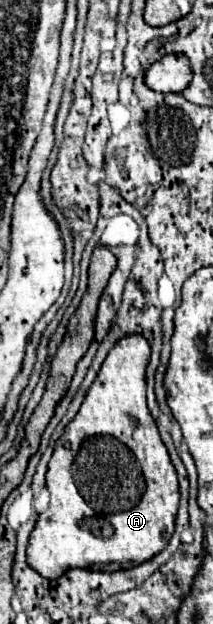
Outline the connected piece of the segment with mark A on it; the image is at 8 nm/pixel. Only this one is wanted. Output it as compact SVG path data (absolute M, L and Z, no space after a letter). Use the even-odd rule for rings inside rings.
M139 334L125 336L115 344L101 366L85 402L65 434L57 440L47 470L47 490L51 494L49 508L39 516L29 538L27 562L41 576L55 580L71 568L85 570L127 570L157 556L175 530L179 508L177 470L159 436L157 424L147 408L147 366L151 350L149 342Z

